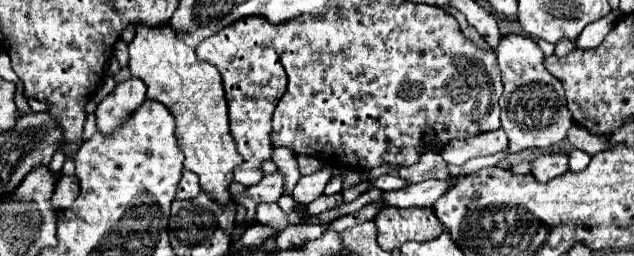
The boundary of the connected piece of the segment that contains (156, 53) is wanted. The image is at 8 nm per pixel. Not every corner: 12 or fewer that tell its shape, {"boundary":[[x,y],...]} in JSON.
{"boundary":[[136,27],[130,73],[176,121],[184,169],[232,205],[244,159],[222,77],[170,27]]}

